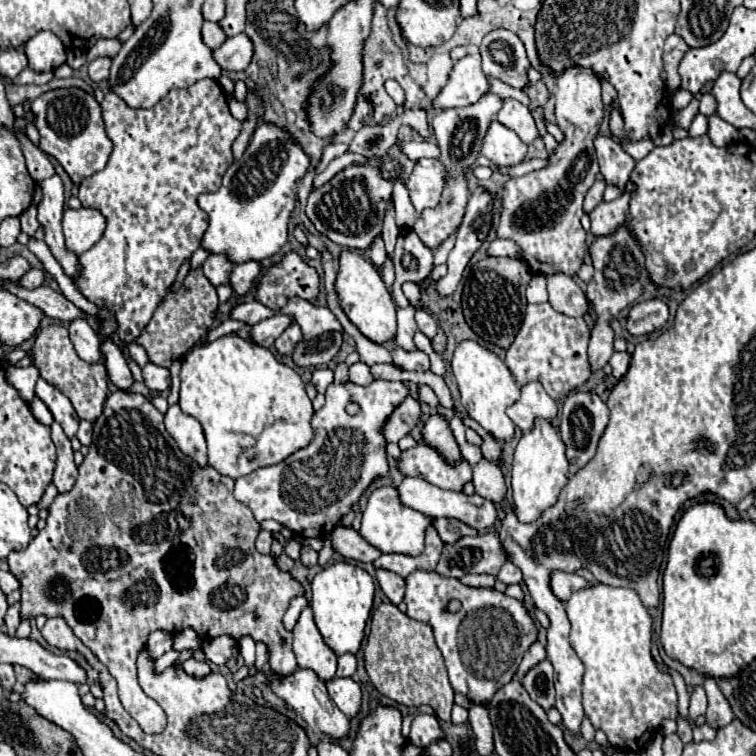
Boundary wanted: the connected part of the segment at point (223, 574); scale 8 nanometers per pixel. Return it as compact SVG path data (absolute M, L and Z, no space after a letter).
M116 391L116 393L108 395L102 415L94 421L94 441L90 445L88 455L84 457L84 463L80 465L80 475L78 475L76 485L72 487L72 491L62 493L54 499L54 503L48 509L50 517L46 519L46 527L30 541L28 549L24 553L12 551L6 557L10 573L20 581L20 619L34 619L38 615L44 615L48 619L62 617L70 625L72 633L108 667L110 675L118 683L118 697L120 697L124 709L136 719L136 723L148 735L156 735L156 733L162 733L162 729L166 729L166 715L164 715L162 707L140 689L138 679L136 679L136 659L138 659L138 653L146 647L148 635L152 631L168 631L170 635L178 635L182 629L190 627L202 639L228 635L236 641L242 639L244 635L250 635L256 643L260 641L268 647L268 661L276 673L292 673L296 669L296 659L294 659L294 651L292 651L292 633L284 629L282 617L284 617L290 601L298 595L304 595L304 587L290 573L282 573L270 555L260 555L256 551L254 541L256 541L256 535L262 527L254 519L252 511L244 503L234 499L232 491L234 491L234 481L230 477L220 475L210 465L200 469L190 457L186 457L178 449L176 441L164 429L164 415L144 395L130 393L130 391Z

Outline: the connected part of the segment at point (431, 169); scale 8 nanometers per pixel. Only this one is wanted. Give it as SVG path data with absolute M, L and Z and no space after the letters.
M438 159L416 161L416 167L408 177L406 189L410 193L414 209L418 213L422 209L430 209L440 203L446 179L448 179L448 173Z

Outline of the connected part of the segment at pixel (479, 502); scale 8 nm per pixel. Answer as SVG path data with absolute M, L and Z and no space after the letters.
M404 477L402 483L396 487L398 489L398 497L402 501L402 505L410 507L410 509L416 509L420 513L424 513L426 517L430 519L436 519L436 517L454 517L478 531L486 531L494 525L496 521L496 505L492 501L486 501L484 497L480 495L464 495L464 493L458 493L458 491L444 491L436 485L430 485L428 481L422 481L418 477Z

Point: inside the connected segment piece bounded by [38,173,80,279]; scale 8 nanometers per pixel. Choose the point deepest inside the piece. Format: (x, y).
(50, 209)

